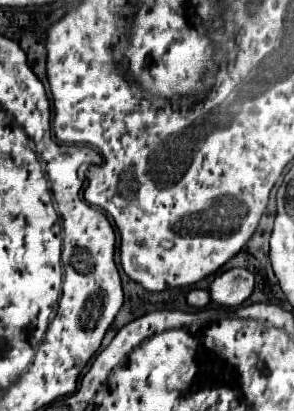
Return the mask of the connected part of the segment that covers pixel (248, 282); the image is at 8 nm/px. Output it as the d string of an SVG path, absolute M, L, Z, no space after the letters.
M231 268L213 280L209 292L213 302L237 308L251 296L253 286L255 286L253 272L249 272L247 268Z

